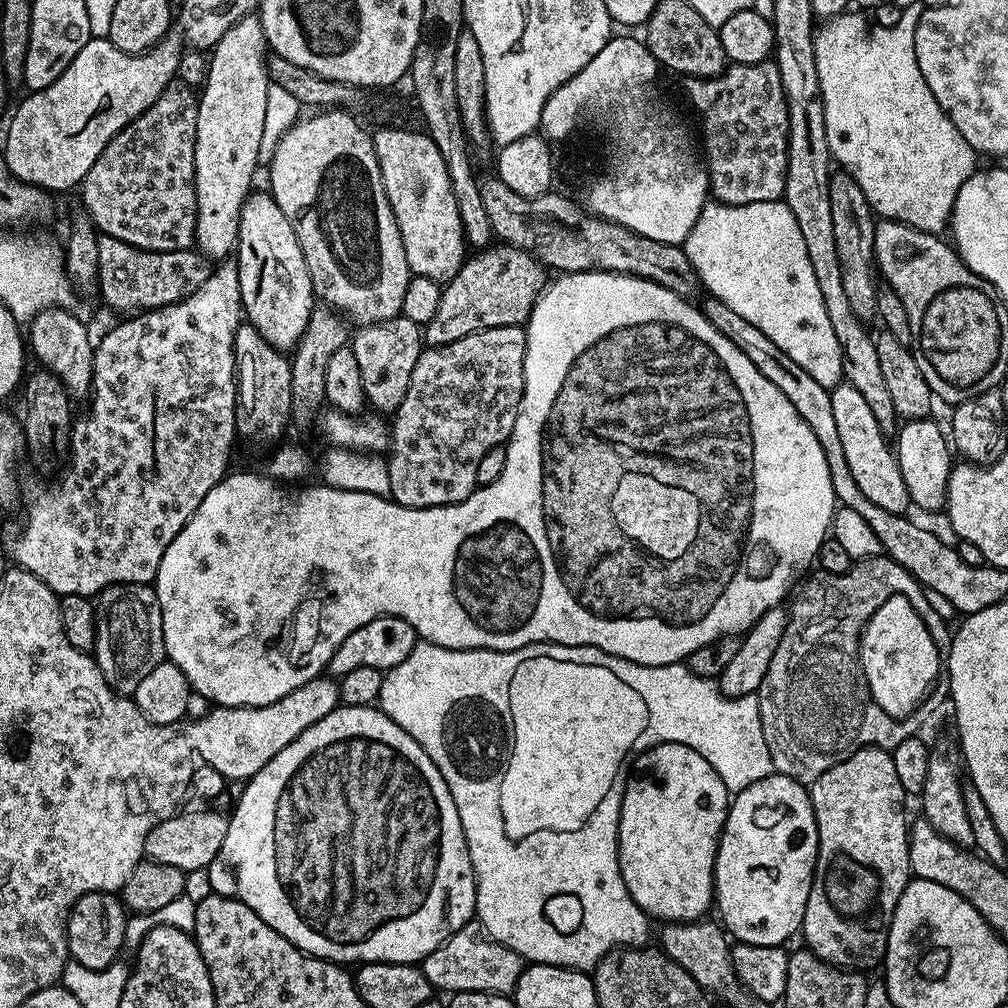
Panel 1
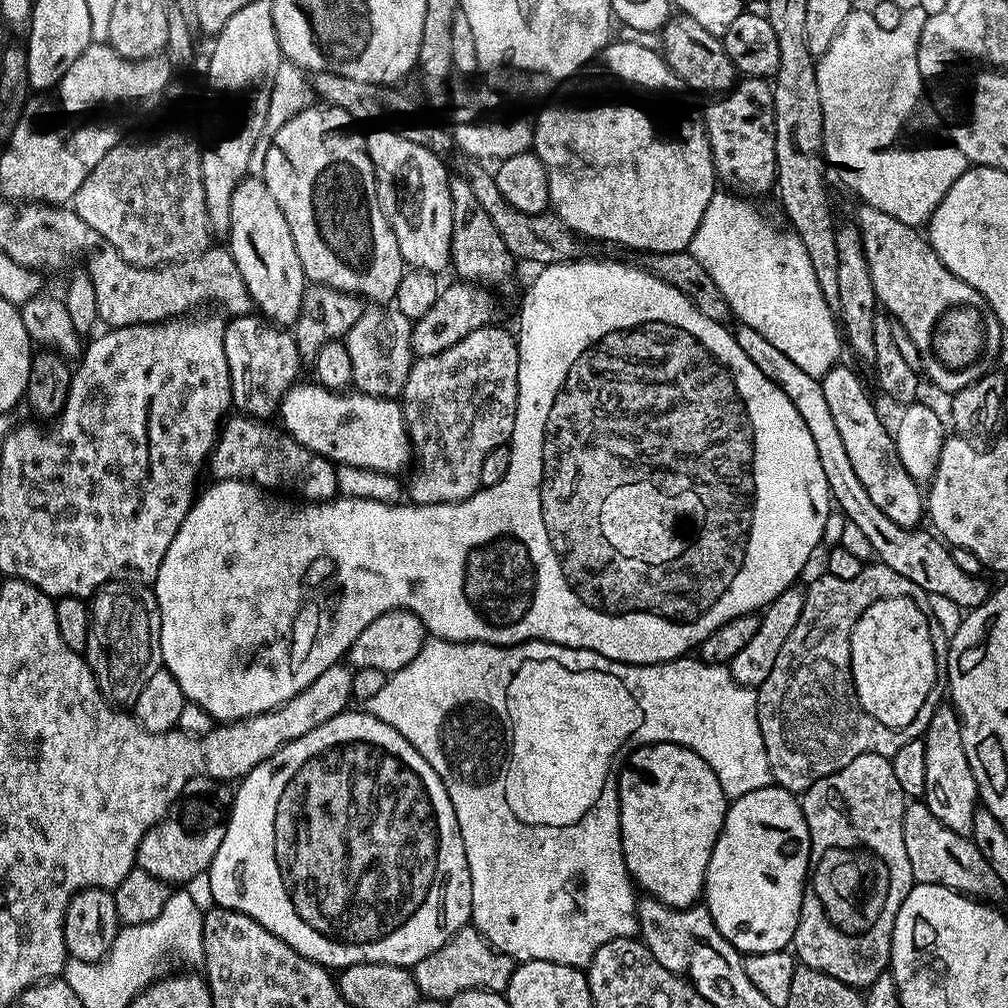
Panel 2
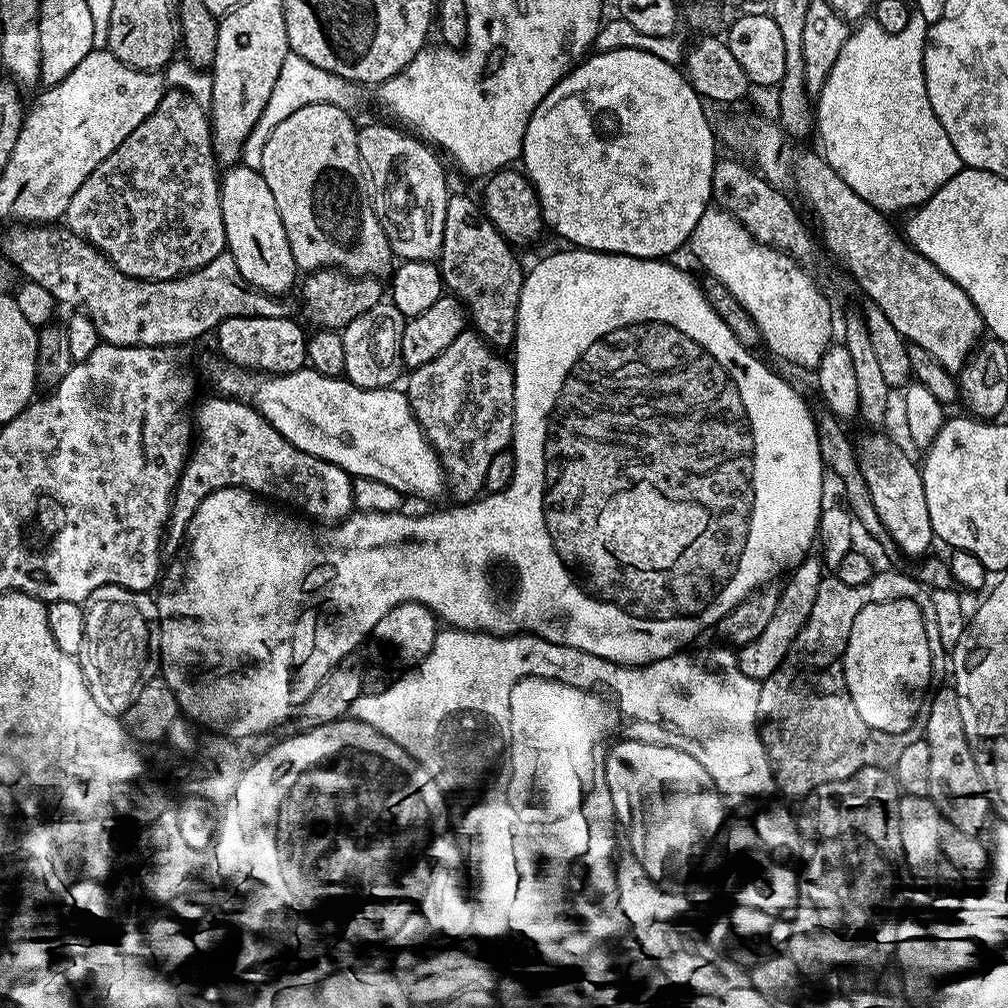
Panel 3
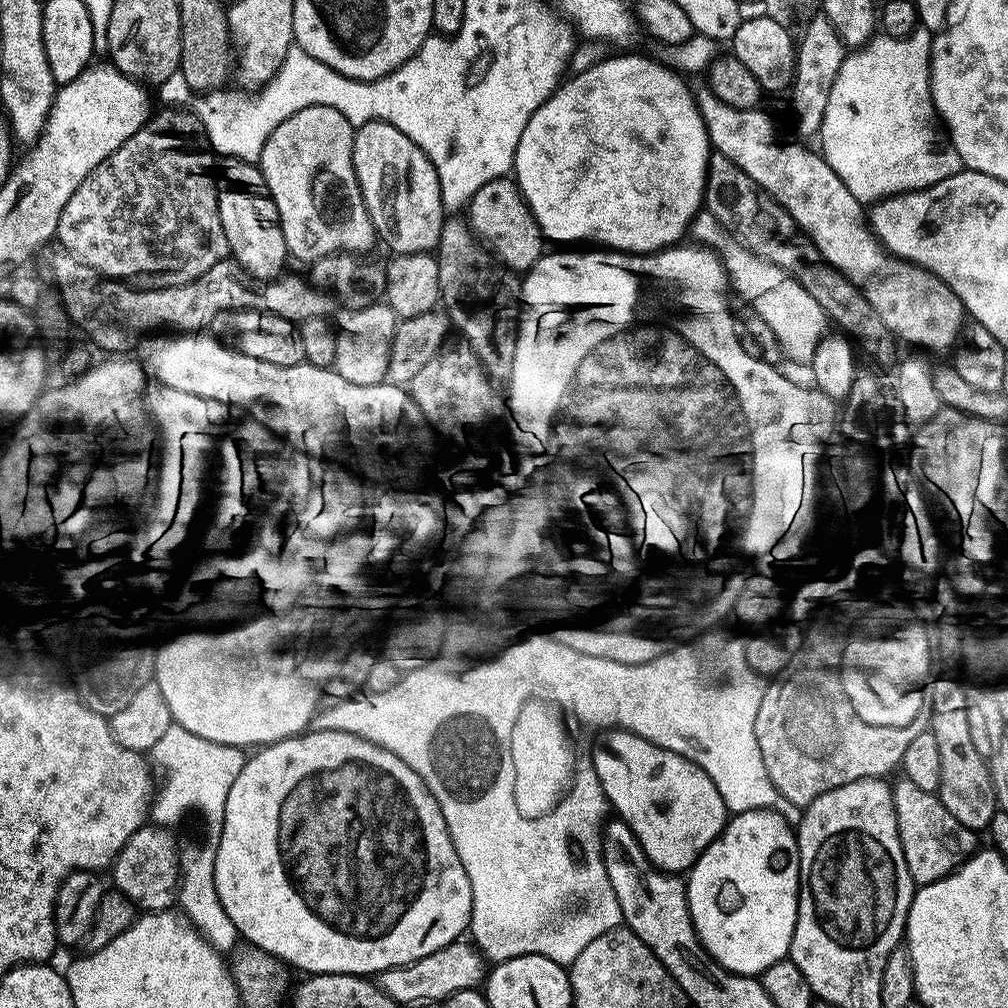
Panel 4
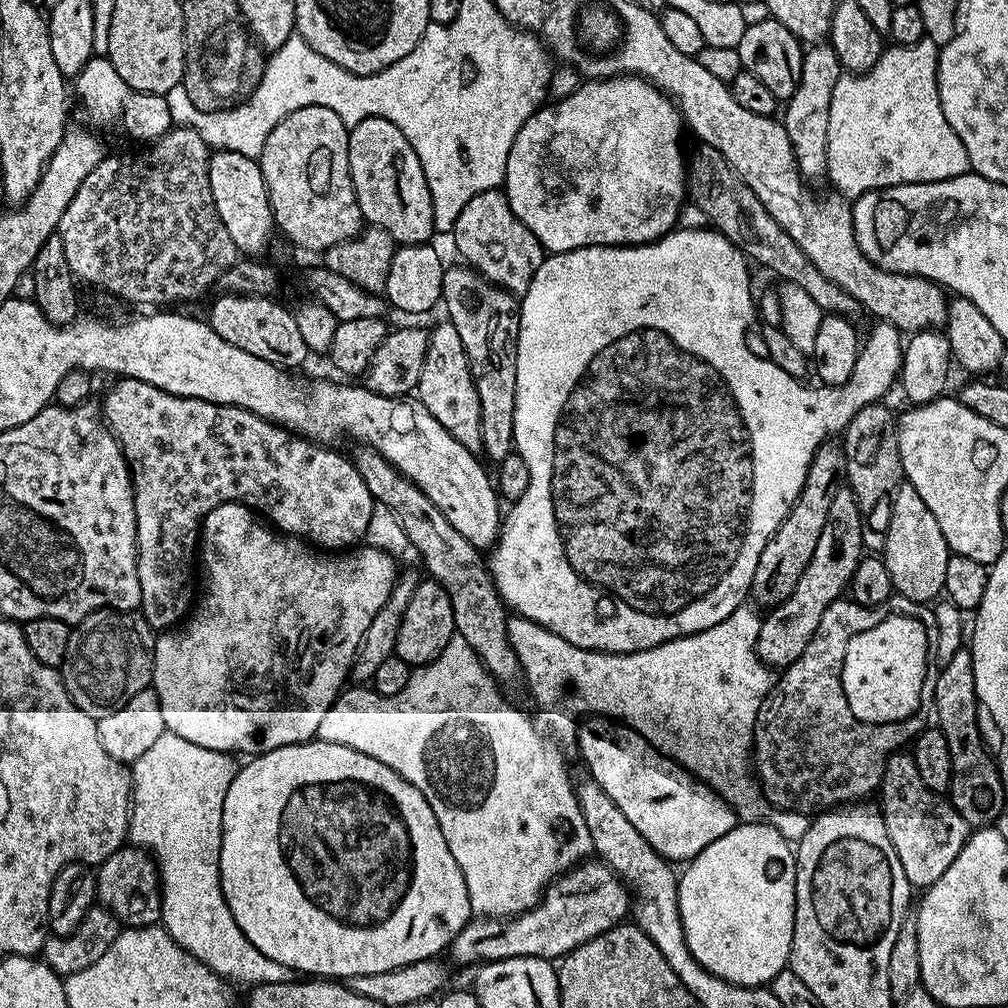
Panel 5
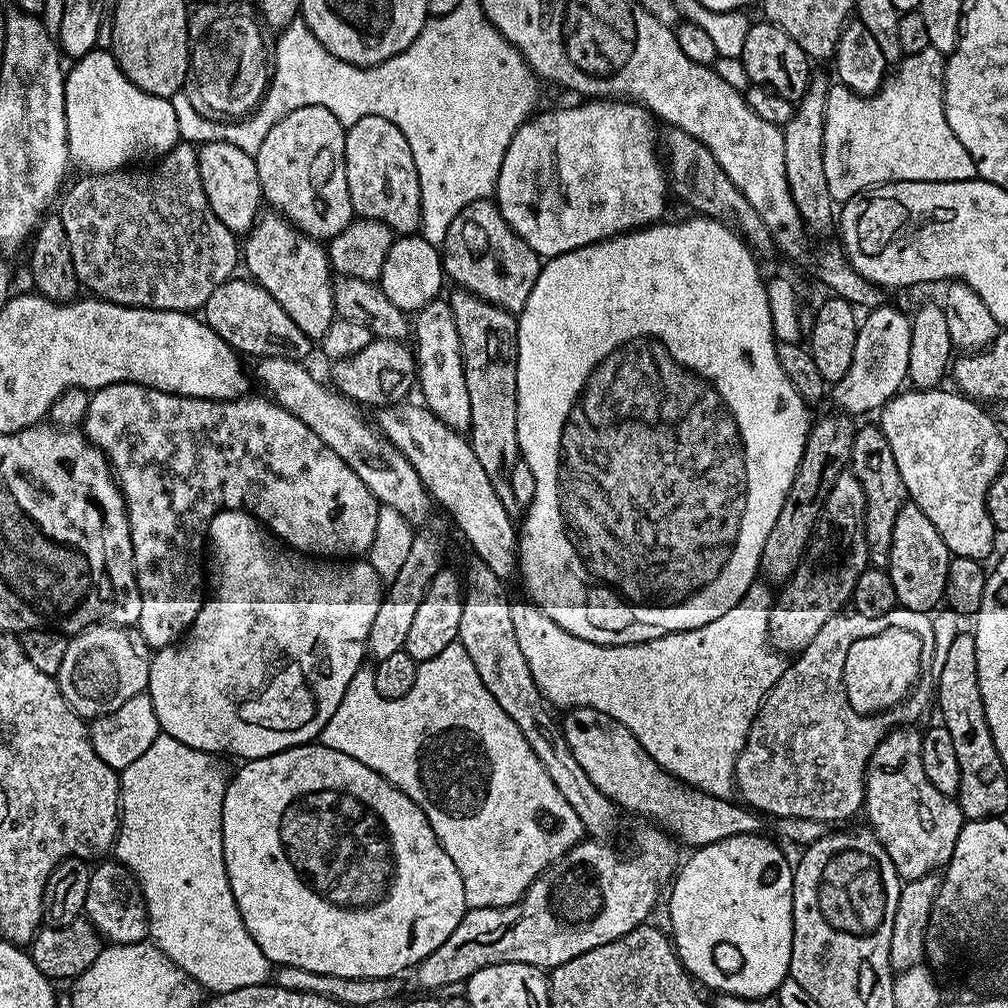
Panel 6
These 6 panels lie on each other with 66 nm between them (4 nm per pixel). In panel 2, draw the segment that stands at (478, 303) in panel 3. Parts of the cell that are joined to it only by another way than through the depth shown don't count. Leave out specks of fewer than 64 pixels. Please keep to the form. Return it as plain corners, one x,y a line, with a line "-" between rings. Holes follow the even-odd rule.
459,174
448,177
450,186
450,222
452,223
452,258
451,267
461,281
481,286
504,284
518,267
518,261
512,251
502,242
502,234
498,234
498,226
490,222
490,214
482,210
478,197
470,191
470,182

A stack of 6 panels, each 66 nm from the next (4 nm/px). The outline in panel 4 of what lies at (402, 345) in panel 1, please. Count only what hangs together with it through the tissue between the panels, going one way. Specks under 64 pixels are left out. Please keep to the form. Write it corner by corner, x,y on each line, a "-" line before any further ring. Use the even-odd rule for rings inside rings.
377,302
365,308
353,308
345,313
336,328
332,367
338,374
342,374
342,378
346,378
346,382
355,382
357,386
385,383
389,379
390,346
394,342
398,323
395,310
386,302

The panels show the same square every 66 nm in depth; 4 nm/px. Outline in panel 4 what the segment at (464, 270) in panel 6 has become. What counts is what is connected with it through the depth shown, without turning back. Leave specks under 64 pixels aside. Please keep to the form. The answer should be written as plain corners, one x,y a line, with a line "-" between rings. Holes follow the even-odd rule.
501,178
486,182
486,186
482,186
482,190
475,192
468,201
466,219
468,227
487,245
491,255
505,268
517,274
527,273
545,255
544,231
538,226
515,179

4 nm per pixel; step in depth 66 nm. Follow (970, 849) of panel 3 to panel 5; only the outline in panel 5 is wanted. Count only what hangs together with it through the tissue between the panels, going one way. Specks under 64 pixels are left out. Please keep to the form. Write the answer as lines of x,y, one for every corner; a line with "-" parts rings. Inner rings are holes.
904,750
893,752
885,762
879,796
880,814
886,822
888,837
902,862
906,878
913,889
928,889
938,882
938,878
942,878
942,874
946,874
946,870
950,870
950,862
958,858
969,838
970,825
941,793
932,792
924,785
918,775
918,766
914,766
914,758

